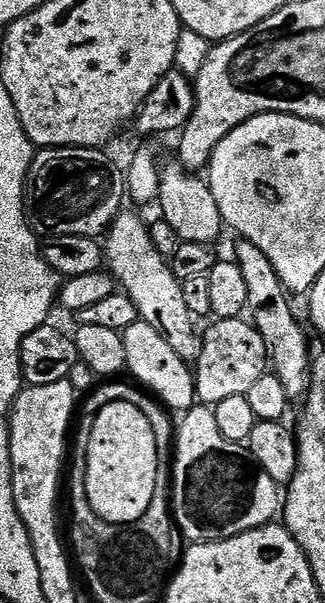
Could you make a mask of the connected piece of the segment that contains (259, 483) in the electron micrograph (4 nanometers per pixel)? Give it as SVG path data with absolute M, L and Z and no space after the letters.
M196 406L182 417L175 436L175 469L171 472L169 499L176 529L187 542L206 542L233 538L242 532L272 523L281 508L281 488L264 476L240 445L223 439L217 430L217 418L207 406Z

